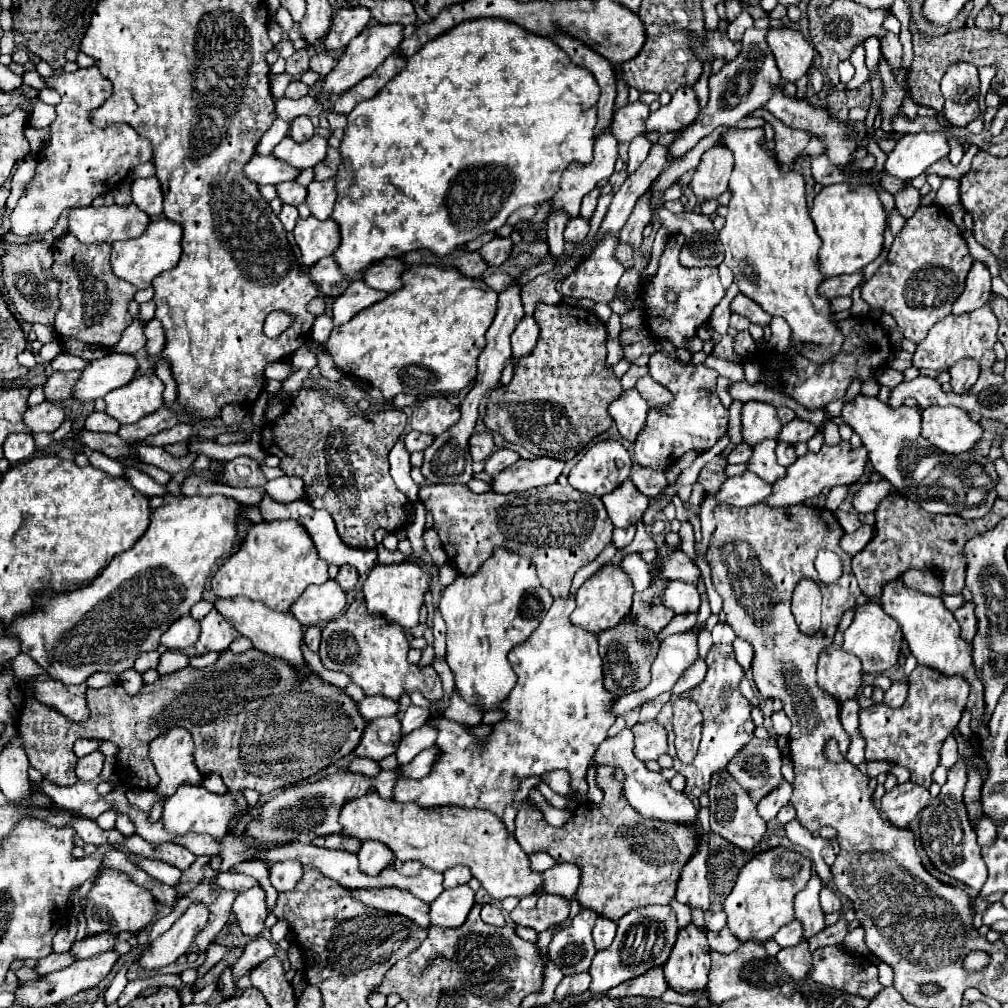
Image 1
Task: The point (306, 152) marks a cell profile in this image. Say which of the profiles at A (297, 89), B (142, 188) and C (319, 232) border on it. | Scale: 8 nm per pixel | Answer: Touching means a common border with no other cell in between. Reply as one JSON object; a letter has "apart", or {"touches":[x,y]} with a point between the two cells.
{"A":"apart","B":"apart","C":"apart"}

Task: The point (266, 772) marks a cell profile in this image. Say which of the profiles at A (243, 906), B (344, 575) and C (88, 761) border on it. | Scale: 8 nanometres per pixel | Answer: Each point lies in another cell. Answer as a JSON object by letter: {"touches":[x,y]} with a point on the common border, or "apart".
{"A":"apart","B":"apart","C":{"touches":[74,770]}}

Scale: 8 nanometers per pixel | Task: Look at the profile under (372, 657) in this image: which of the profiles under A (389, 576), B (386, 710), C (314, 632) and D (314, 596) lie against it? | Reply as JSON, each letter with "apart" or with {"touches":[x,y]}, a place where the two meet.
{"A":{"touches":[379,614]},"B":{"touches":[383,696]},"C":{"touches":[320,639]},"D":{"touches":[335,618]}}

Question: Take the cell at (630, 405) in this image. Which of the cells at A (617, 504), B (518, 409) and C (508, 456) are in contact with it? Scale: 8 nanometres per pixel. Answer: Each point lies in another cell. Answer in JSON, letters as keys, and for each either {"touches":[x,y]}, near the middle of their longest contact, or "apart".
{"A":"apart","B":{"touches":[610,403]},"C":"apart"}

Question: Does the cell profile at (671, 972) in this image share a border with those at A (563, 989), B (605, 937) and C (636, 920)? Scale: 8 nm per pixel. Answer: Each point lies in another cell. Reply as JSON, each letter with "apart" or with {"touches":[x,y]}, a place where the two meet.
{"A":"apart","B":"apart","C":{"touches":[672,946]}}

